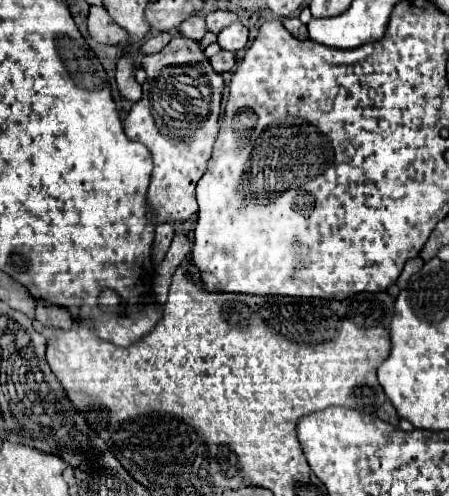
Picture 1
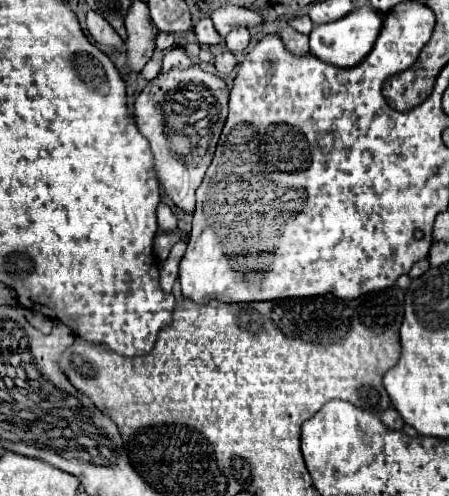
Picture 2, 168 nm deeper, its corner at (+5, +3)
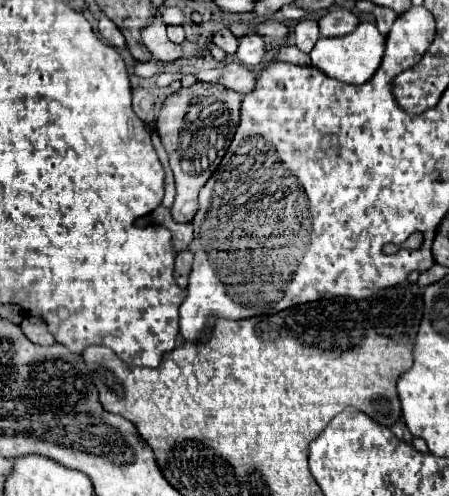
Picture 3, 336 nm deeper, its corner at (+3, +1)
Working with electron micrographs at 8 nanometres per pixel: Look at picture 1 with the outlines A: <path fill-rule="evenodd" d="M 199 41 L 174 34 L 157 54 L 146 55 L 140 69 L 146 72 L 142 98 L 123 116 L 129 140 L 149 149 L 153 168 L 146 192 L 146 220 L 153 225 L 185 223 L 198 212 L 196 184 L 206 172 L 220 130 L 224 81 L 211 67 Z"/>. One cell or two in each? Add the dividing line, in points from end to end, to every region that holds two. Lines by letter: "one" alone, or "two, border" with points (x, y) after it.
A: one

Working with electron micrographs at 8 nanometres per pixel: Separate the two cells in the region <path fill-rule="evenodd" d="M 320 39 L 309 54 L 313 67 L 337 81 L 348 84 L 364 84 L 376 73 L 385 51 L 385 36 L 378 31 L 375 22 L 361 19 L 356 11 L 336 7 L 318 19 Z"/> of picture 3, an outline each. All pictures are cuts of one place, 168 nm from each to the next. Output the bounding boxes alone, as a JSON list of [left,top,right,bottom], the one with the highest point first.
[[318,7,361,37],[309,19,385,84]]

